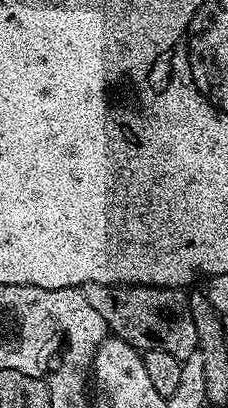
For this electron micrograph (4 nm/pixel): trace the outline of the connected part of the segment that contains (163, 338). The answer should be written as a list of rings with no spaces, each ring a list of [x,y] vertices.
[[[88,282],[81,287],[84,298],[104,318],[107,329],[117,339],[128,342],[133,348],[142,352],[148,350],[168,350],[168,354],[185,358],[198,350],[196,322],[192,322],[192,310],[187,293],[180,288],[157,288],[143,284],[97,284]]]

